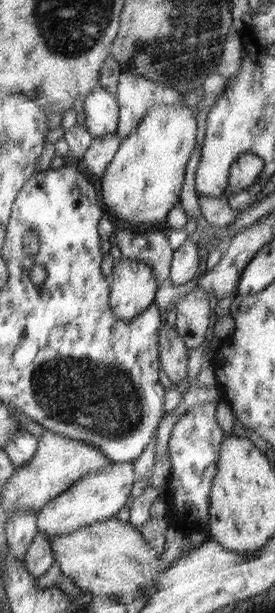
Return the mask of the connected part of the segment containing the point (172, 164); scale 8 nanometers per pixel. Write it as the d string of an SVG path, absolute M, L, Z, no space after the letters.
M184 102L155 106L137 130L122 141L119 152L100 179L103 203L113 217L144 230L168 221L169 212L180 205L185 169L197 147L196 116L196 109Z

